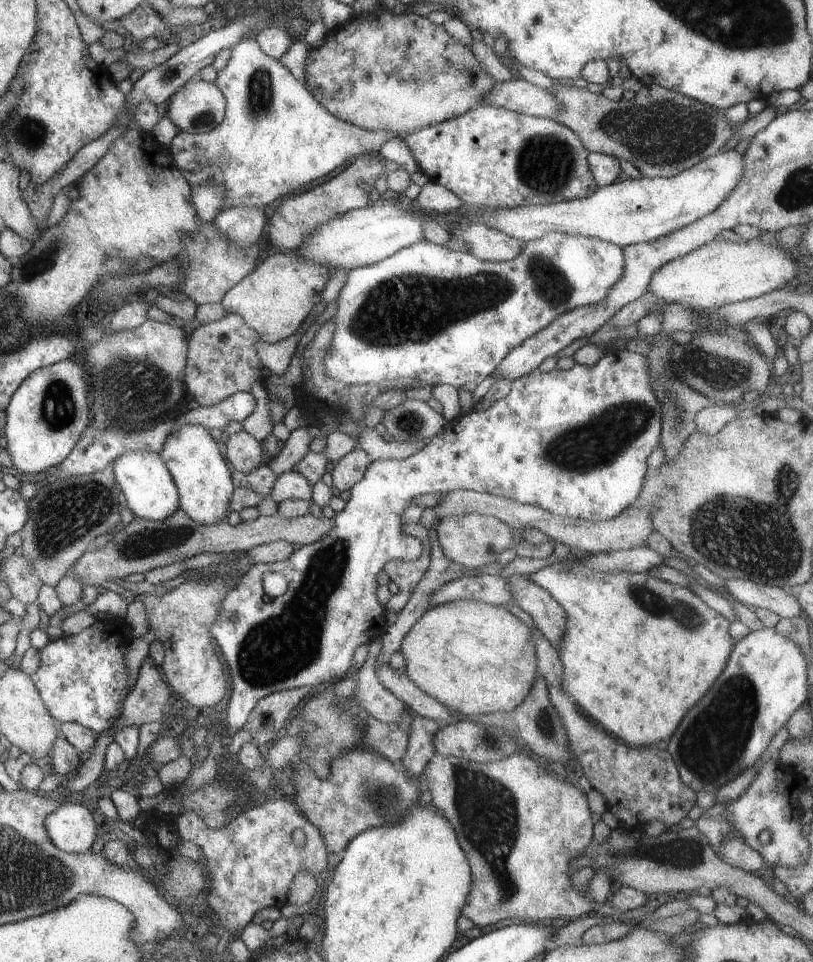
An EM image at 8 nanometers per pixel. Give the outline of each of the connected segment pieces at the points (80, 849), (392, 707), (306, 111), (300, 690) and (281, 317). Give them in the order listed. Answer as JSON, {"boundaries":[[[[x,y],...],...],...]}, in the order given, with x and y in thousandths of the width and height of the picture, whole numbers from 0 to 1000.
{"boundaries":[[[[98,834],[74,835],[54,850],[63,875],[77,886],[100,888],[117,875],[117,853]]],[[[461,663],[453,668],[451,682],[440,695],[435,721],[449,738],[470,752],[491,751],[497,739],[497,731],[478,719],[461,703],[462,683],[467,679],[470,663]]],[[[308,41],[293,44],[288,50],[283,52],[283,57],[279,64],[274,68],[274,71],[266,74],[263,86],[264,89],[267,89],[267,91],[272,95],[272,98],[277,103],[274,125],[272,125],[272,127],[262,133],[262,135],[252,138],[229,138],[228,136],[220,135],[213,142],[209,151],[205,153],[210,157],[218,175],[224,179],[228,187],[234,192],[237,194],[245,194],[251,190],[261,190],[267,194],[273,194],[276,203],[273,204],[271,220],[290,214],[316,215],[323,217],[328,212],[336,210],[336,208],[348,206],[349,202],[360,200],[360,198],[365,198],[370,195],[370,193],[375,193],[378,189],[385,189],[385,187],[390,187],[390,185],[395,185],[395,183],[400,183],[400,181],[410,179],[412,175],[422,173],[422,167],[427,166],[427,164],[449,161],[450,159],[464,160],[472,148],[476,148],[482,143],[496,144],[501,139],[498,137],[493,139],[488,136],[477,136],[476,134],[451,135],[439,133],[437,130],[422,127],[421,125],[407,121],[407,119],[405,119],[402,114],[400,114],[400,112],[397,112],[387,104],[387,102],[380,98],[380,95],[375,91],[373,85],[367,84],[342,62],[331,60],[331,58],[328,58],[325,54],[321,54],[316,43]]],[[[365,714],[338,718],[320,726],[299,752],[299,759],[309,763],[310,771],[315,774],[331,771],[341,759],[349,755],[348,751],[368,728],[387,717],[384,714]]],[[[362,262],[328,266],[271,312],[277,325],[292,325],[300,336],[320,349],[325,357],[337,357],[363,346],[375,330],[395,311],[395,301],[402,295],[402,279],[368,270]]]]}

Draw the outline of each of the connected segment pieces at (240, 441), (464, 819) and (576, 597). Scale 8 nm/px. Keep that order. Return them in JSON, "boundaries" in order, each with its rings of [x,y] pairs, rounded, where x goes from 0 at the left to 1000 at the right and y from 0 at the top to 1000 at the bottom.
{"boundaries":[[[[299,447],[283,451],[276,463],[276,475],[288,484],[289,490],[305,492],[321,484],[321,459],[309,451]]],[[[638,782],[600,793],[535,783],[522,796],[528,821],[523,828],[552,853],[577,899],[577,927],[573,927],[566,950],[592,965],[619,954],[636,954],[651,960],[670,954],[697,956],[717,949],[732,950],[732,944],[745,938],[753,915],[742,905],[729,907],[718,927],[710,926],[702,919],[705,906],[700,903],[700,895],[716,890],[729,863],[721,825],[688,810],[672,796],[654,785]]],[[[696,578],[694,582],[675,586],[665,593],[648,598],[648,601],[663,611],[672,613],[696,636],[696,652],[689,665],[689,672],[685,674],[686,683],[691,690],[690,715],[692,719],[708,732],[715,741],[720,740],[732,751],[732,754],[739,756],[744,761],[749,761],[752,765],[764,767],[766,772],[775,777],[797,777],[803,771],[823,767],[843,741],[867,721],[867,718],[889,696],[904,669],[904,665],[894,658],[898,647],[870,630],[845,610],[814,604],[793,596],[772,596],[769,594],[736,596],[724,593],[716,584],[702,584]]]]}

